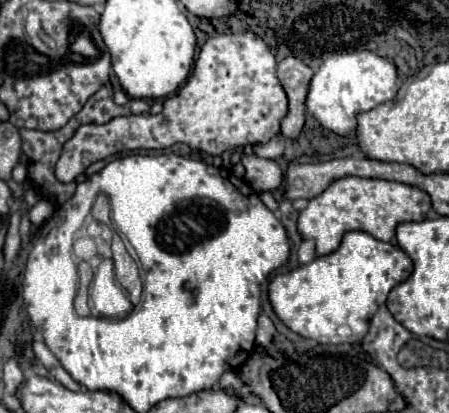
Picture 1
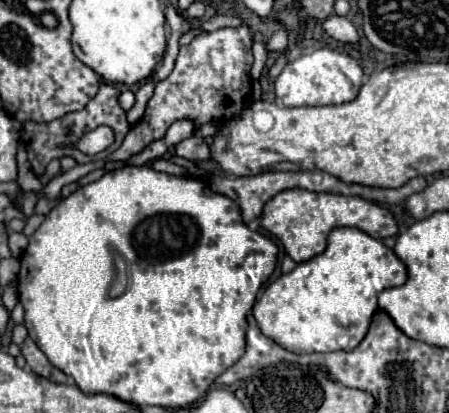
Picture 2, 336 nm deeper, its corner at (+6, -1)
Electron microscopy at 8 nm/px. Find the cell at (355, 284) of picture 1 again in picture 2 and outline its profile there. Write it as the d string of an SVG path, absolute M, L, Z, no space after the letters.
M339 227L329 233L327 249L321 255L299 263L291 273L285 273L269 283L261 299L255 301L251 313L261 333L291 353L351 351L363 341L369 329L373 313L377 311L377 295L383 289L403 285L405 281L405 263L393 253L393 249L385 247L381 239L373 239L371 235L353 227Z

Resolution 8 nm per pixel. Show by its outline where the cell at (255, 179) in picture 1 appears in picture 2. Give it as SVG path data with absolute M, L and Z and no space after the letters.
M193 135L175 145L175 155L189 159L189 161L205 161L209 159L209 145L201 137Z

